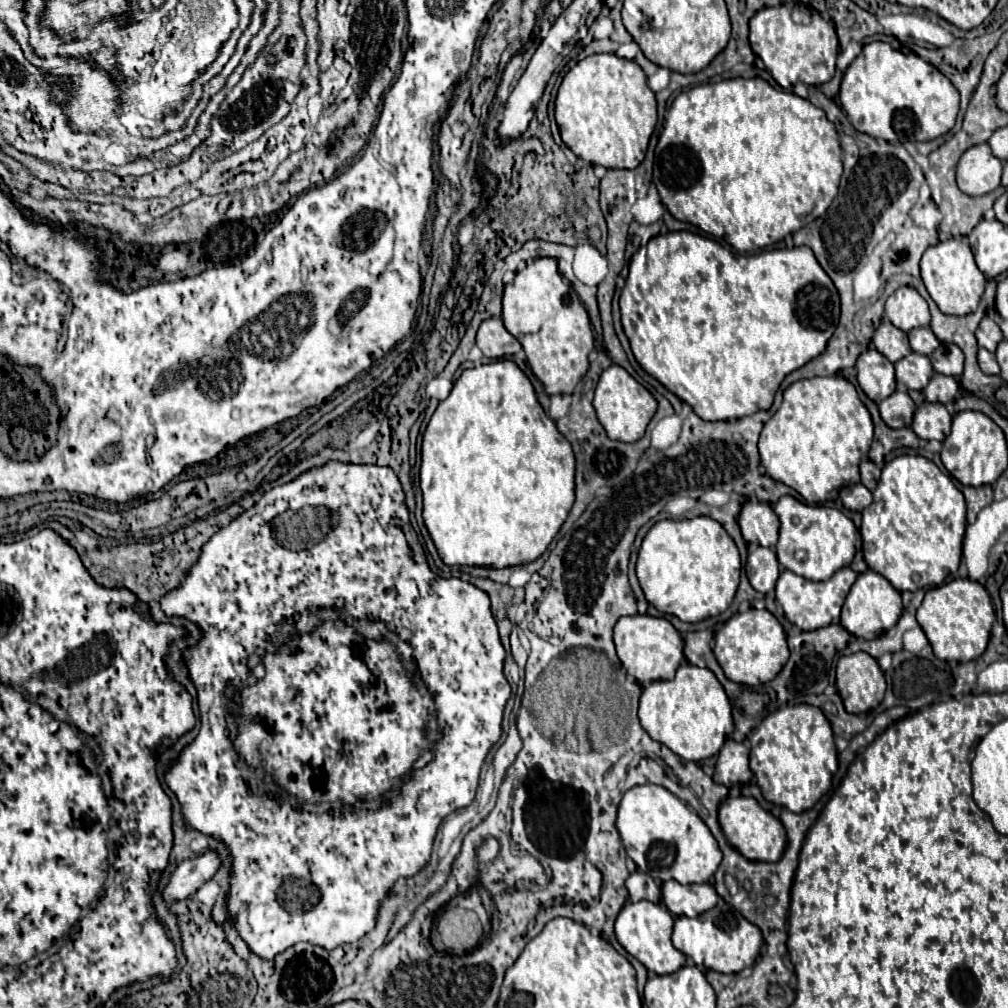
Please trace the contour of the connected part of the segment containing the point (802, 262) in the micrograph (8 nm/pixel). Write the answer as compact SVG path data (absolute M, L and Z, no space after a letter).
M675 231L675 233L665 233L665 235L653 237L646 246L641 247L632 256L626 284L619 297L619 309L621 309L621 323L625 329L625 335L631 343L631 351L635 355L635 359L639 361L639 365L649 375L653 375L657 381L661 381L681 401L689 403L703 421L725 421L725 419L733 419L733 417L753 415L761 409L769 409L781 381L791 371L803 367L805 363L809 363L811 359L815 359L817 355L821 355L825 351L827 341L831 339L831 335L839 323L839 293L837 293L833 281L829 279L829 275L817 263L815 255L809 247L761 251L757 255L737 255L713 239L707 239L697 233L689 233L689 231Z

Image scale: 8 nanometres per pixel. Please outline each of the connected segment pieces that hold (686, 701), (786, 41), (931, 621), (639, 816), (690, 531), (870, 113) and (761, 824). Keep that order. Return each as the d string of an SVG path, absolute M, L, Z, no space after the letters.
M681 663L671 681L655 681L643 687L639 719L655 741L667 745L685 761L703 761L717 755L725 739L735 731L731 703L717 677L709 669L689 663Z
M791 3L757 11L749 21L749 43L783 89L793 87L797 81L805 85L823 85L835 73L835 59L839 53L835 27L809 5Z
M953 579L925 593L925 599L917 609L917 621L925 631L937 659L965 663L981 657L987 649L995 611L991 597L981 583L971 579Z
M639 785L629 789L617 807L615 827L627 855L635 861L639 871L657 879L657 883L669 879L683 885L707 883L721 863L717 841L701 817L661 785Z
M663 519L645 535L635 573L645 599L657 611L675 615L685 623L697 623L731 605L739 585L741 559L733 539L715 519Z
M881 41L865 45L849 65L841 79L839 101L859 133L889 143L937 139L953 129L959 111L957 89L937 67L915 53L905 55Z
M727 797L719 807L719 825L727 841L751 861L779 861L785 851L787 835L781 821L765 811L753 797Z

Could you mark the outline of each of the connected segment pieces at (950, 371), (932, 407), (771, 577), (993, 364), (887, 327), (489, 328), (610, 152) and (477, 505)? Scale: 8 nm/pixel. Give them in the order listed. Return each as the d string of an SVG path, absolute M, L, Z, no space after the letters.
M941 343L929 359L935 373L949 375L953 379L959 379L963 373L963 353L953 343Z
M925 403L915 411L911 427L921 439L943 441L951 431L951 415L941 403Z
M755 547L749 553L745 573L755 591L769 593L775 587L775 581L779 577L779 561L775 551L767 547Z
M979 349L977 351L977 363L981 367L981 371L985 375L997 375L999 373L999 365L997 365L997 359L993 353L985 351L985 349Z
M887 317L881 321L881 325L877 327L877 331L873 333L873 345L875 345L875 349L881 351L891 363L899 361L901 357L905 357L905 355L911 351L907 333L903 333L901 329L897 329Z
M491 317L481 323L477 331L477 347L489 359L503 359L521 351L521 343L505 329L499 317Z
M597 53L579 61L567 71L555 99L555 121L563 143L581 159L605 169L635 169L647 151L649 137L657 123L655 93L647 87L647 77L635 61L621 59L613 53Z
M495 361L487 365L479 365L473 369L465 369L461 377L455 381L451 395L439 403L435 409L425 433L423 433L423 445L421 445L421 491L423 491L423 521L425 527L437 547L439 557L445 565L477 565L477 567L513 567L513 565L525 565L543 555L543 551L549 547L553 537L559 533L563 521L567 519L567 513L575 501L575 457L571 443L557 431L553 419L545 415L541 405L537 403L535 389L531 381L525 377L525 373L513 363L513 361Z

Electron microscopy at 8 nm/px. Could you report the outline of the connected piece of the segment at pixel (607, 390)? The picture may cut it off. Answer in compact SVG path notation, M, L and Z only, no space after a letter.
M613 363L611 367L607 367L597 383L595 389L595 399L593 399L593 407L597 411L599 423L605 427L609 439L615 441L625 441L625 443L633 443L637 439L641 439L641 435L647 429L647 423L651 421L653 413L657 411L657 401L655 397L639 383L635 381L621 365Z

